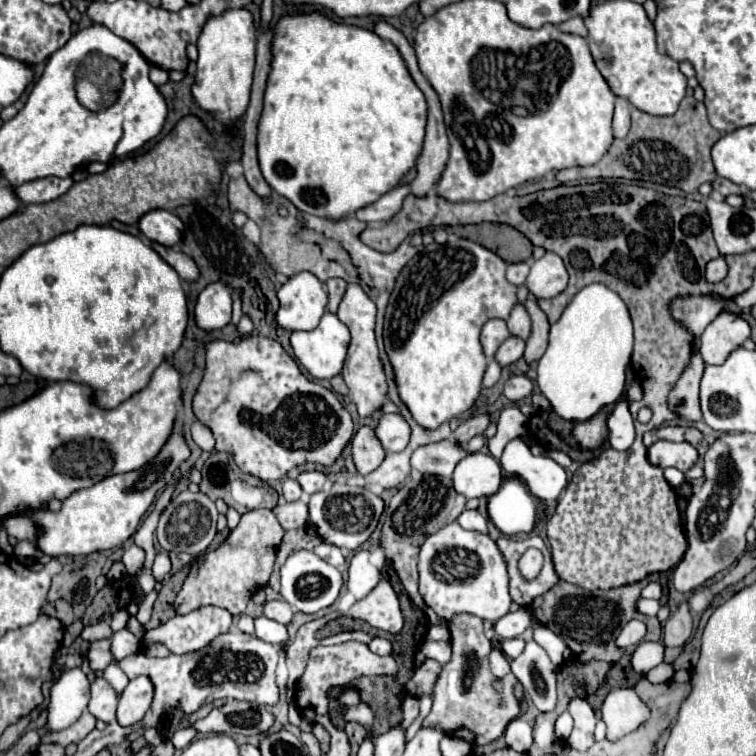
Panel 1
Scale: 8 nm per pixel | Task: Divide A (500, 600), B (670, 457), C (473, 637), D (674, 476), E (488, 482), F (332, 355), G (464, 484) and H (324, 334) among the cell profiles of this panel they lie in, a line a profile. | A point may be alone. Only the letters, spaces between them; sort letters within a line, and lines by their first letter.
A
B
C
D
E G
F H

